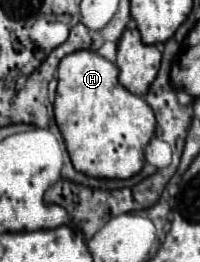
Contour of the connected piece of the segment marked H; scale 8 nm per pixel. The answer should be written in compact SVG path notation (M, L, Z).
M94 51L66 55L58 67L54 115L72 165L88 177L130 179L144 167L144 149L154 137L156 117L144 97L118 87L118 67Z

